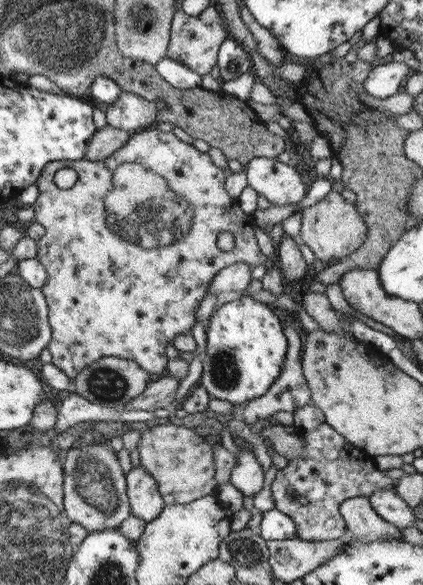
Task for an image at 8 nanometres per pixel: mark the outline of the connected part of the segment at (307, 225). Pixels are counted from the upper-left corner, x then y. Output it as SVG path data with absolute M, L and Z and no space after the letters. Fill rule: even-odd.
M331 191L326 197L301 211L299 240L312 250L315 258L328 262L351 255L362 246L367 235L367 224L363 221L356 205L347 201L338 192Z

